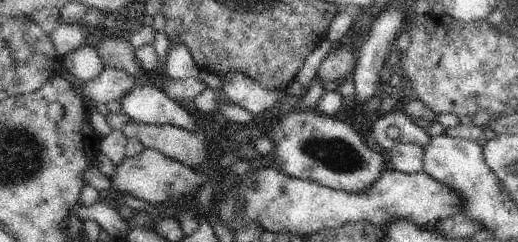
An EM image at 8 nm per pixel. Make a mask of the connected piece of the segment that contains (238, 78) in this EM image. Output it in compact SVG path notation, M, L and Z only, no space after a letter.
M238 70L218 76L222 81L220 89L225 93L227 99L240 105L255 117L263 114L266 109L274 105L274 102L280 101L280 98L286 95L282 90L264 89L257 81L246 77Z

